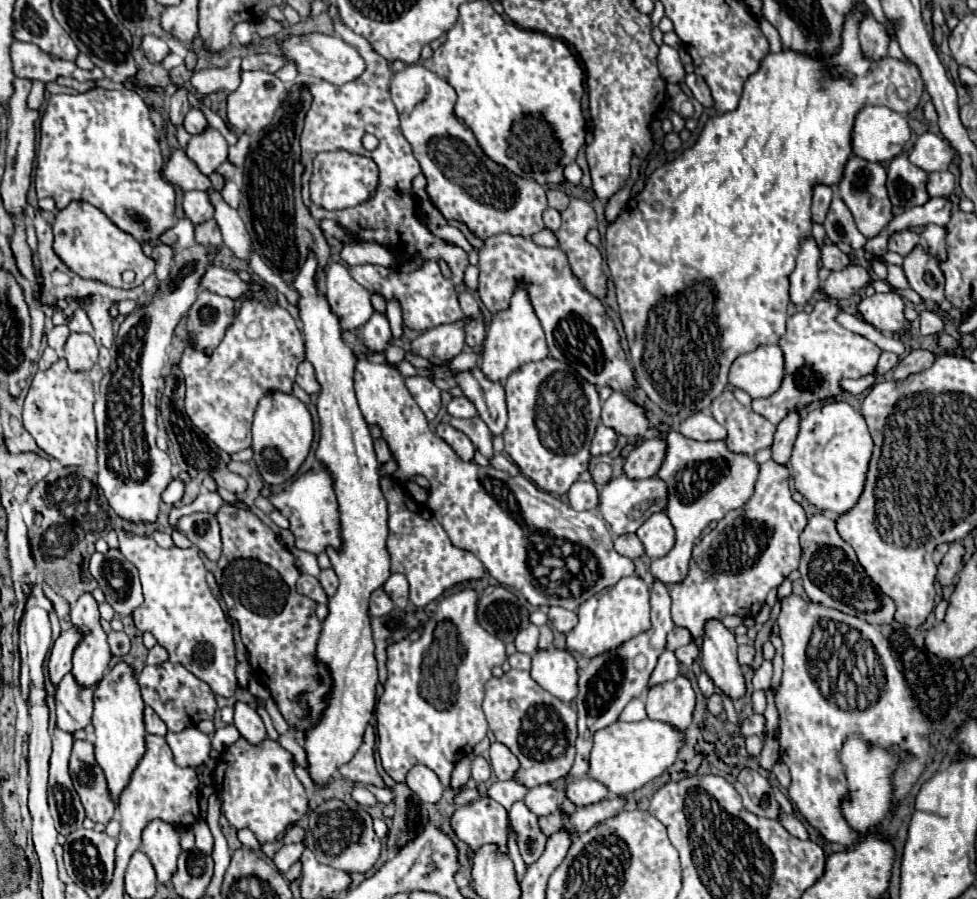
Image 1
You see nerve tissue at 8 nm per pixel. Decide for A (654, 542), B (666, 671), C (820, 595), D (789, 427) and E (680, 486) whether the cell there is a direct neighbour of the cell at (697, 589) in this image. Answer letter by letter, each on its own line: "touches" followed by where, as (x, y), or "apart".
A: apart
B: apart
C: touches (800, 544)
D: touches (779, 462)
E: touches (747, 501)

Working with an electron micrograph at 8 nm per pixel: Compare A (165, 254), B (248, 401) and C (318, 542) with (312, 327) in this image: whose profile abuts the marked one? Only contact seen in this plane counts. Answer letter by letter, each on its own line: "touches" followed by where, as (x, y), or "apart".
A: apart
B: touches (302, 340)
C: touches (337, 509)

